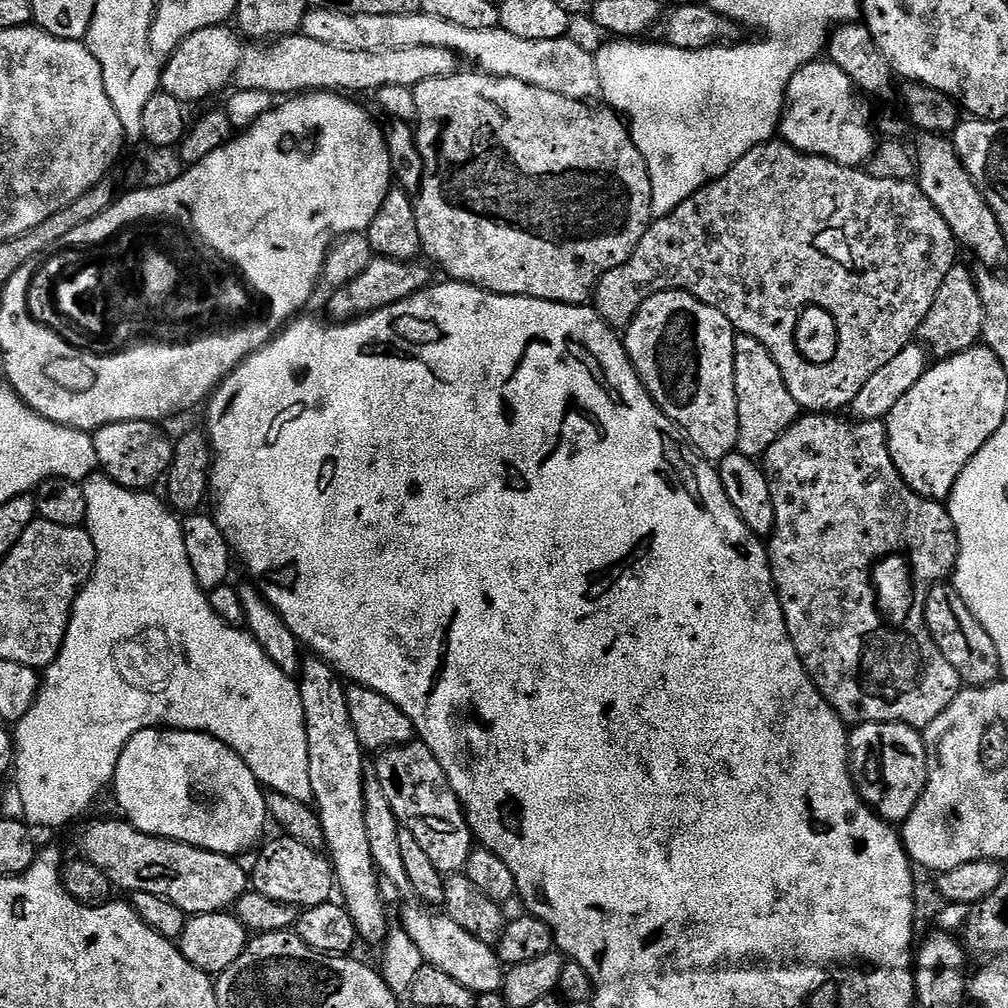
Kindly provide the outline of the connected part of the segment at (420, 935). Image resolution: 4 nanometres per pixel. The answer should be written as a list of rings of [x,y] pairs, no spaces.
[[[415,907],[405,910],[402,927],[406,934],[410,934],[414,946],[418,946],[426,964],[450,974],[454,982],[462,982],[462,986],[466,986],[466,990],[474,994],[500,992],[503,989],[506,968],[500,963],[493,945],[474,938],[474,934],[466,934],[466,930],[462,930],[462,926],[458,926],[458,922],[454,922],[446,914]]]

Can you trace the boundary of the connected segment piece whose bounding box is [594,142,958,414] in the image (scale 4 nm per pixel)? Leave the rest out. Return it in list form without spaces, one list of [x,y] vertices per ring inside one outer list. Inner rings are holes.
[[[769,142],[750,150],[729,172],[686,198],[686,202],[682,202],[682,206],[678,206],[670,214],[653,219],[642,242],[638,242],[634,254],[630,254],[630,258],[622,262],[622,266],[614,266],[614,270],[602,274],[602,278],[596,283],[594,307],[597,314],[613,328],[624,328],[635,318],[642,302],[646,302],[648,297],[669,290],[688,292],[699,298],[703,304],[714,306],[719,312],[726,314],[739,335],[758,338],[758,342],[762,342],[762,346],[770,350],[774,362],[778,364],[778,370],[782,372],[782,382],[786,382],[786,390],[790,390],[790,398],[798,402],[800,409],[808,414],[836,414],[841,411],[839,408],[847,409],[852,405],[854,398],[858,398],[858,390],[862,390],[862,386],[866,386],[866,382],[870,382],[870,378],[878,374],[878,370],[882,370],[882,366],[886,366],[886,362],[890,362],[894,354],[913,343],[920,331],[920,323],[926,318],[926,314],[930,314],[930,306],[934,306],[934,298],[938,294],[938,286],[942,286],[942,278],[946,278],[946,274],[950,274],[950,270],[958,263],[956,248],[958,249],[958,241],[952,228],[946,218],[942,218],[942,214],[934,210],[934,202],[930,202],[930,198],[922,194],[919,183],[912,180],[874,178],[867,170],[847,168],[845,164],[827,160],[825,156],[807,156],[783,142]],[[813,306],[826,309],[838,326],[838,350],[829,364],[814,364],[811,360],[804,359],[796,348],[796,319],[805,308]]]

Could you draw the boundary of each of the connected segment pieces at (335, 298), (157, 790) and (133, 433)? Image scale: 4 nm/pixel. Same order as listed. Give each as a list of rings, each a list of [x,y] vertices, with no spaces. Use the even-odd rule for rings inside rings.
[[[373,258],[370,266],[366,266],[366,270],[362,270],[362,274],[354,278],[354,282],[346,282],[346,286],[331,293],[332,297],[328,300],[331,319],[336,322],[347,322],[369,316],[371,312],[389,308],[410,298],[415,292],[423,292],[433,283],[434,277],[432,277],[433,269],[427,263],[424,263],[425,265],[420,263]]]
[[[147,728],[134,734],[118,758],[115,788],[116,804],[124,811],[121,812],[123,819],[140,832],[164,836],[167,840],[177,840],[223,856],[236,858],[241,855],[239,852],[251,853],[261,843],[260,835],[264,827],[270,824],[270,804],[266,796],[264,800],[265,789],[250,766],[246,766],[233,748],[228,748],[205,732]]]
[[[151,420],[114,422],[91,433],[94,449],[97,451],[99,471],[109,476],[115,484],[124,488],[148,490],[165,479],[172,465],[173,437],[163,432],[159,423]]]

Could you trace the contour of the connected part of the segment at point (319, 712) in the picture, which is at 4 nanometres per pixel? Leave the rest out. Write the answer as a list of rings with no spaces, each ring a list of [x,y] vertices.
[[[310,656],[301,665],[300,697],[302,698],[304,721],[307,728],[307,754],[308,754],[308,786],[312,795],[317,816],[320,817],[320,825],[323,828],[325,849],[333,865],[334,878],[340,893],[342,903],[348,909],[350,918],[354,918],[356,935],[361,941],[368,944],[383,945],[390,931],[388,924],[388,912],[384,909],[384,896],[380,893],[382,885],[379,873],[375,869],[373,854],[370,852],[370,842],[367,841],[365,822],[364,800],[364,751],[358,742],[358,736],[354,731],[353,722],[350,720],[349,703],[346,702],[346,688],[327,661],[317,656]]]

